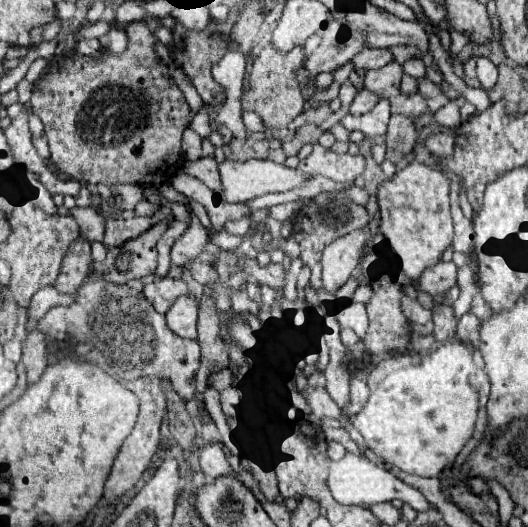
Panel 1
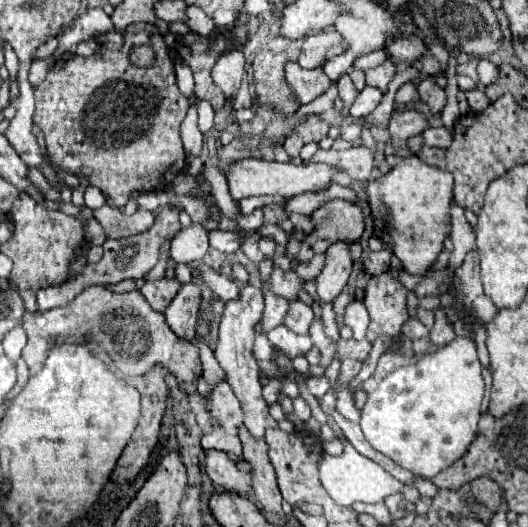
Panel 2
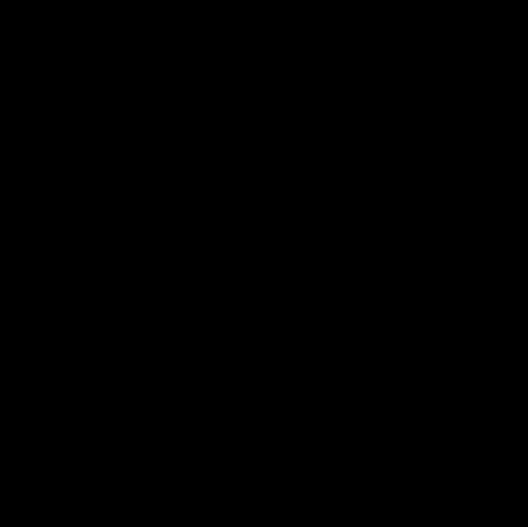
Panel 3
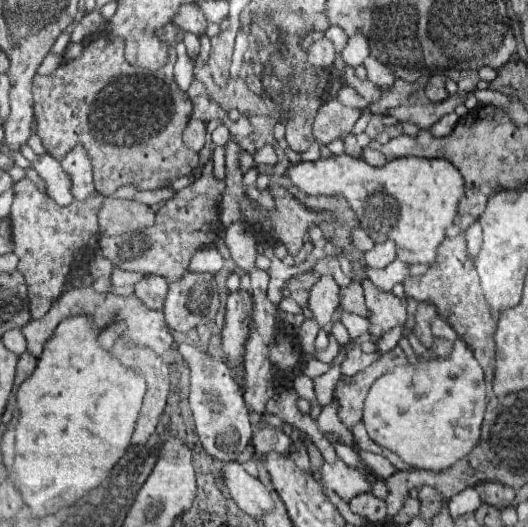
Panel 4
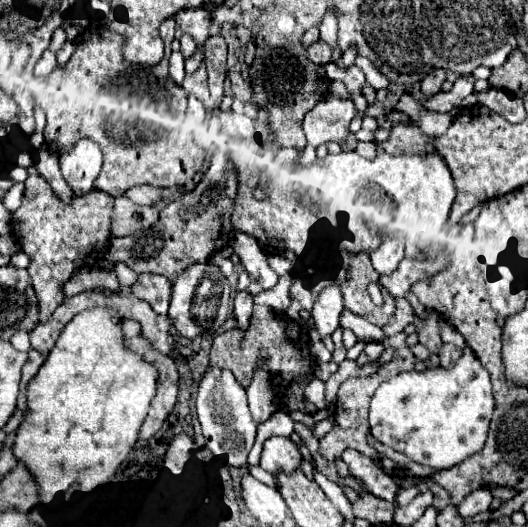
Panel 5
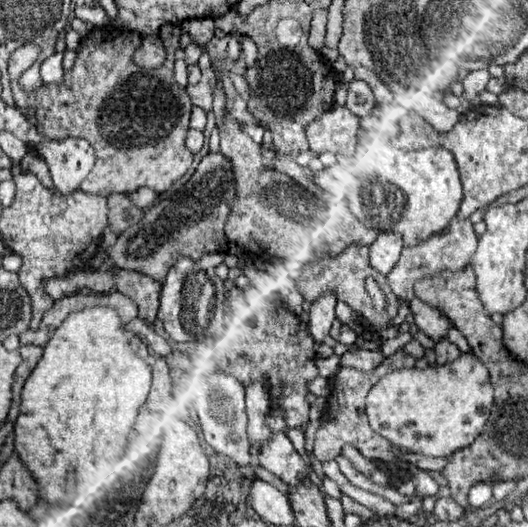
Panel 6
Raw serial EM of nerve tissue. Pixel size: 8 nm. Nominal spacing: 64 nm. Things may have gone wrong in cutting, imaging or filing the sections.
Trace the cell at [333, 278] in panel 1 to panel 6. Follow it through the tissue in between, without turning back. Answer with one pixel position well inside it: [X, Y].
[323, 313]

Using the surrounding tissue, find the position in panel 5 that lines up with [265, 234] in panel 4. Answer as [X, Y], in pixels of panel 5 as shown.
[271, 236]

